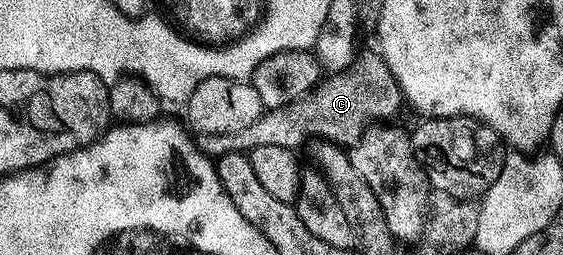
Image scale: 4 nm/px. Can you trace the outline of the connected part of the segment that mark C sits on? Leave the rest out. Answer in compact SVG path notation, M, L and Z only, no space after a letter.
M376 50L361 51L346 70L325 75L306 94L302 94L302 98L294 98L294 102L286 102L286 106L261 112L257 120L246 126L246 130L238 130L235 134L199 134L195 142L200 153L209 158L219 158L231 152L247 154L258 146L286 146L296 150L303 140L306 142L311 138L351 146L373 122L392 118L400 104L402 108L400 87L383 56Z

